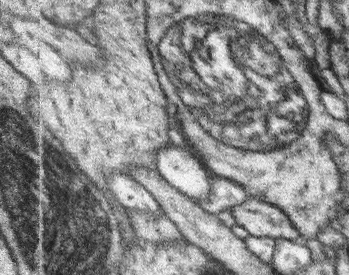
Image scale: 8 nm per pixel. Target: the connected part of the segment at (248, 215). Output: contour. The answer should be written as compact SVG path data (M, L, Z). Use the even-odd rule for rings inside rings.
M249 196L241 205L232 208L232 217L250 236L301 240L288 213L260 197Z

